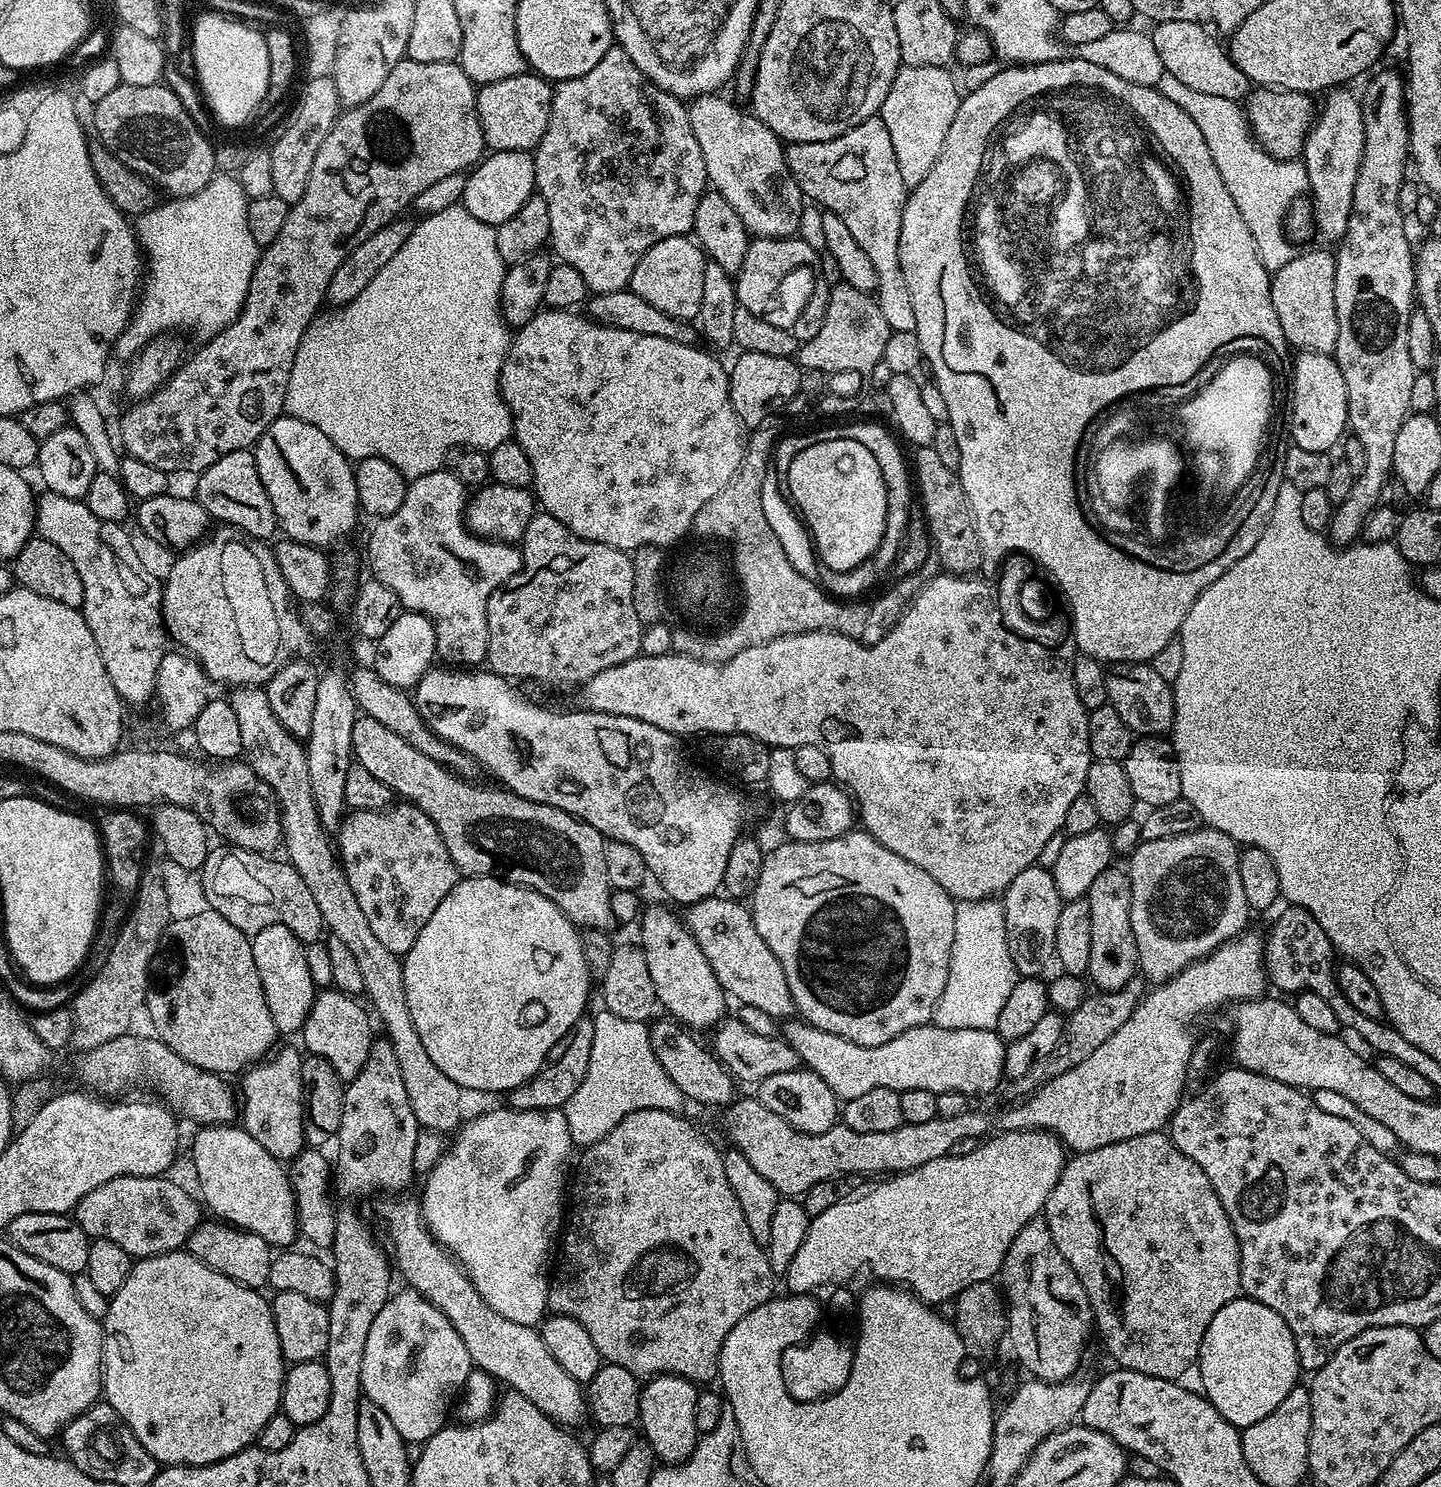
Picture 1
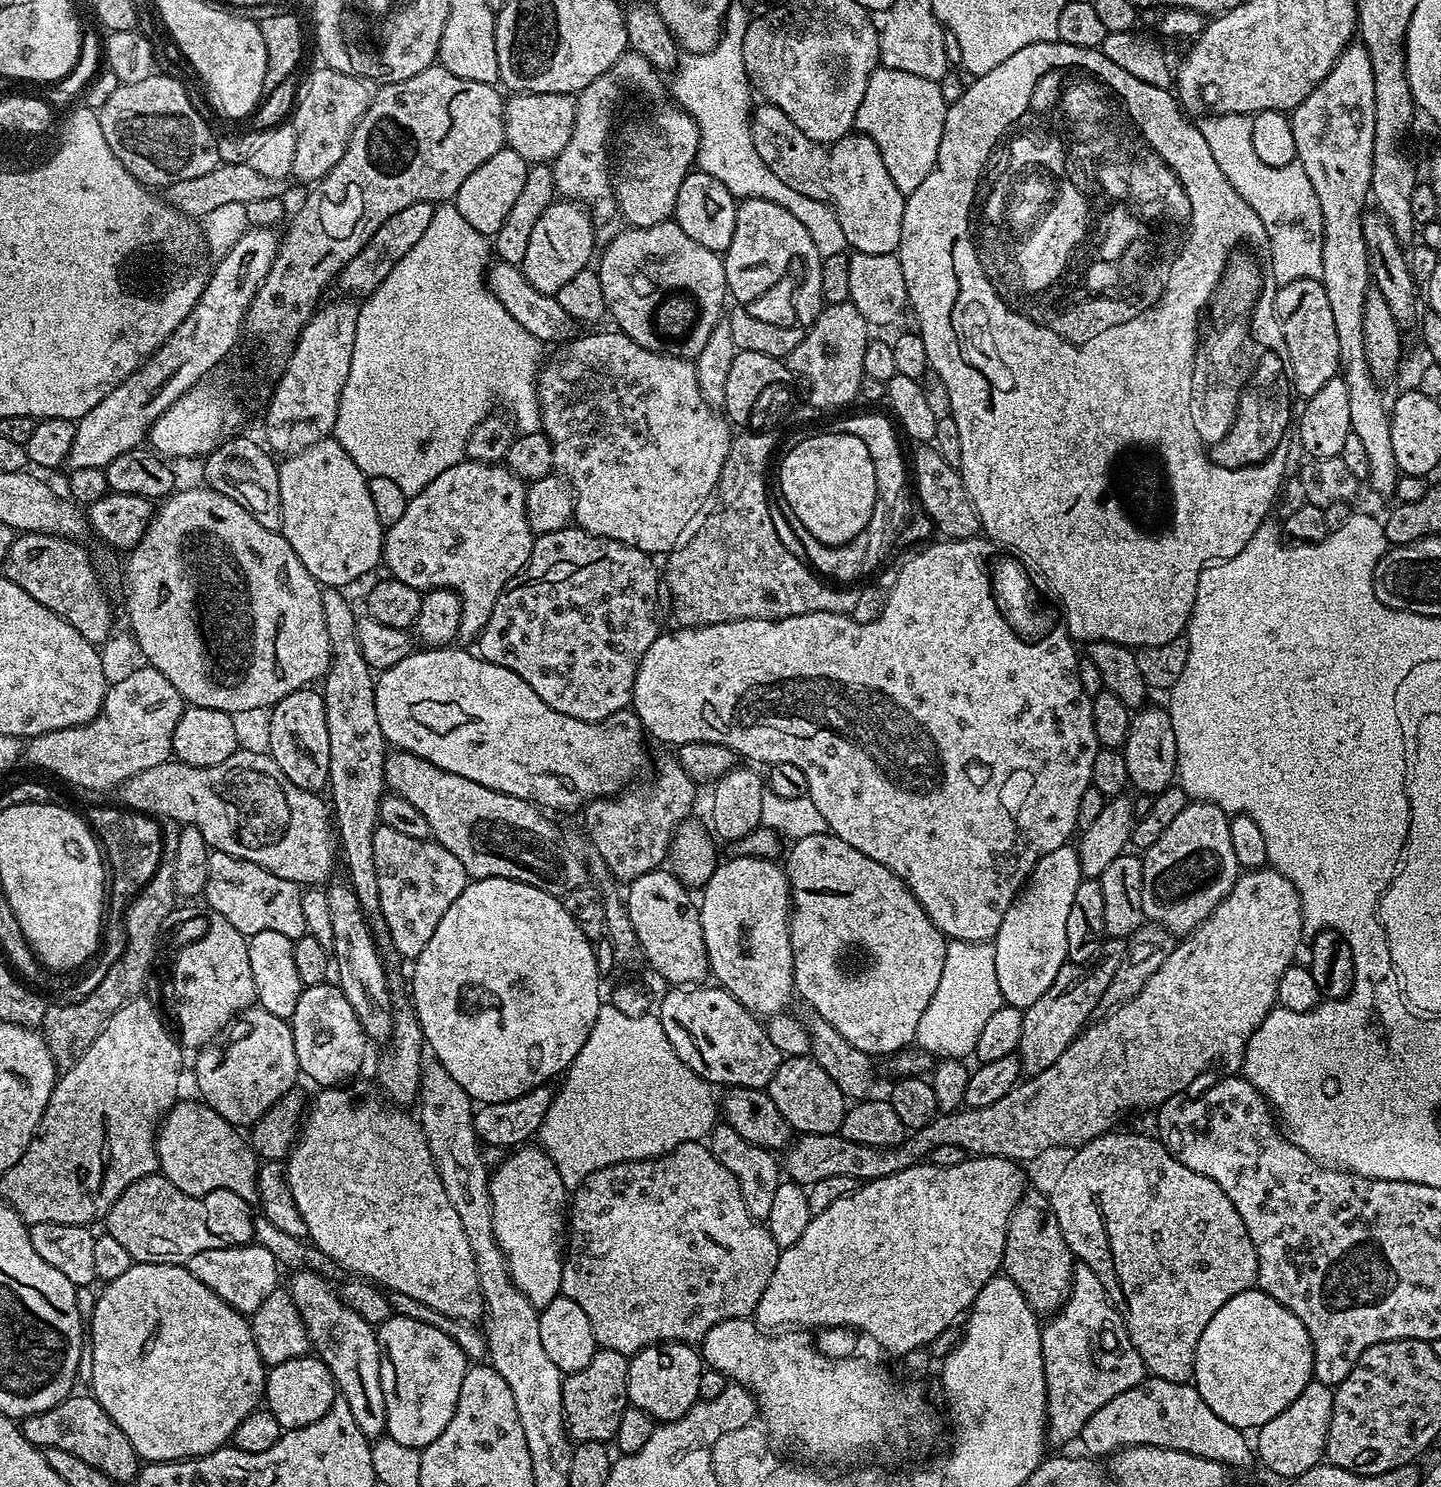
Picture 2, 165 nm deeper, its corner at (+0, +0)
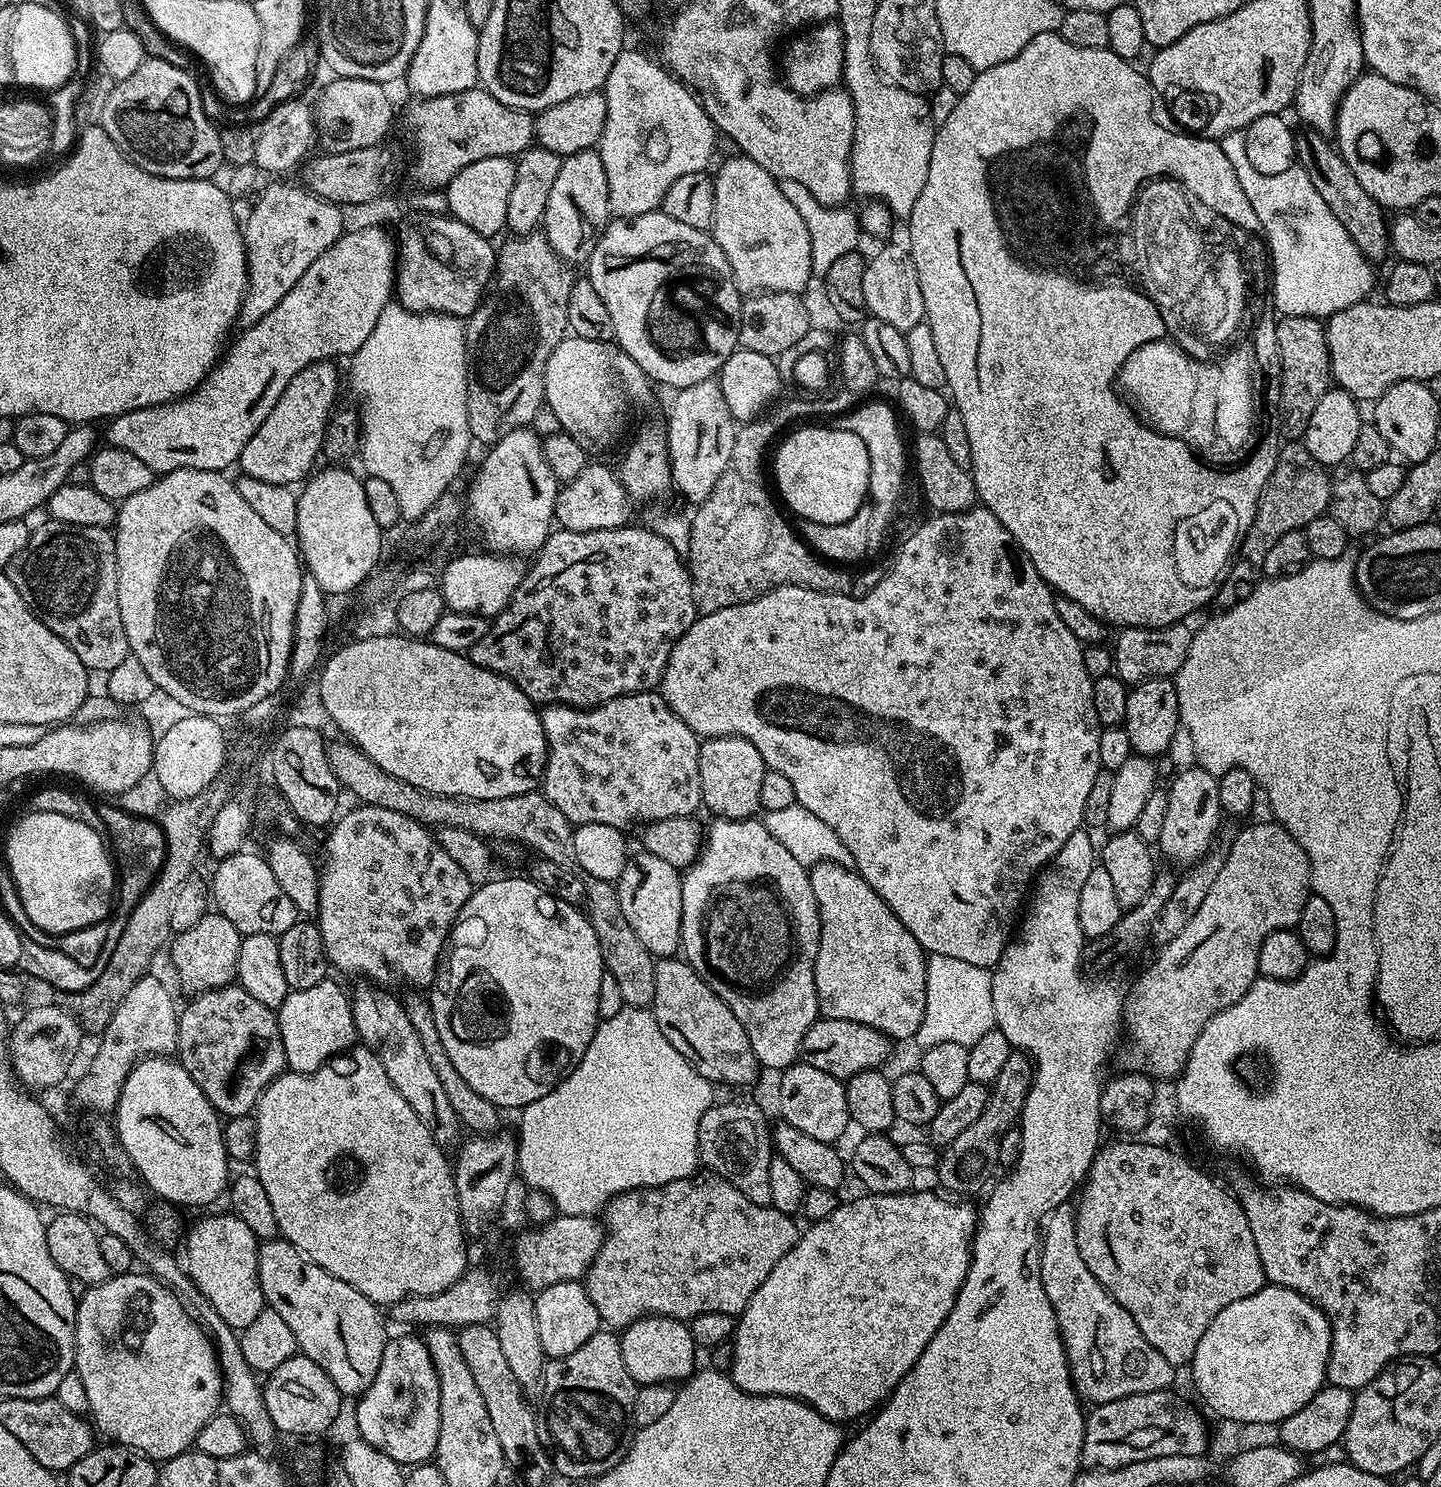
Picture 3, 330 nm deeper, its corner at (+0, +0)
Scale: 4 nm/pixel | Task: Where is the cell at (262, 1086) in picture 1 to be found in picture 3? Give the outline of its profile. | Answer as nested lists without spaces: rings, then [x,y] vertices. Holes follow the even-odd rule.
[[[238,986],[215,988],[191,997],[188,1005],[178,1012],[178,1062],[188,1071],[190,1078],[198,1082],[202,1094],[216,1107],[221,1117],[246,1116],[255,1109],[266,1086],[285,1071],[282,1034],[276,1021],[276,1012],[250,998],[246,990]]]

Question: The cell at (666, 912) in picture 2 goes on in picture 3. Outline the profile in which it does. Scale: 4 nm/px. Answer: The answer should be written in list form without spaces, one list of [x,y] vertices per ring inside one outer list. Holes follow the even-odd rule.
[[[643,850],[629,855],[620,879],[615,882],[618,902],[630,930],[638,934],[638,942],[646,946],[653,958],[672,958],[681,951],[682,930],[682,872],[654,854]]]

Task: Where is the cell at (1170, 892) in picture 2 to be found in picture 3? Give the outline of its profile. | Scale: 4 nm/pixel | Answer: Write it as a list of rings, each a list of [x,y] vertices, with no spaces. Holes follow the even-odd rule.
[[[1191,767],[1182,769],[1173,778],[1172,784],[1167,785],[1166,819],[1158,841],[1158,848],[1160,847],[1174,863],[1184,864],[1183,866],[1195,864],[1208,853],[1222,823],[1219,779],[1205,768]]]

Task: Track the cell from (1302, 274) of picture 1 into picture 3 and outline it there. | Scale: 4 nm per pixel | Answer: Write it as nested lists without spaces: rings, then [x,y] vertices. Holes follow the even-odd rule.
[[[1285,316],[1276,321],[1276,341],[1280,355],[1282,432],[1285,437],[1300,438],[1303,437],[1306,426],[1310,422],[1310,414],[1314,414],[1314,406],[1318,406],[1318,398],[1322,398],[1322,394],[1328,392],[1332,380],[1332,367],[1324,324],[1315,316]]]

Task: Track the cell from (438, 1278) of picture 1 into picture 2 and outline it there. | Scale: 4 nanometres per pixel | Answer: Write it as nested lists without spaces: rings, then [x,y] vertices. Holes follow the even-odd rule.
[[[348,1082],[343,1086],[317,1091],[316,1101],[313,1104],[311,1101],[302,1121],[302,1131],[286,1157],[286,1175],[290,1194],[294,1194],[294,1206],[298,1206],[298,1214],[302,1214],[302,1222],[306,1222],[307,1239],[322,1254],[328,1255],[340,1270],[348,1271],[348,1274],[353,1277],[363,1278],[389,1293],[397,1292],[416,1298],[426,1306],[433,1307],[438,1314],[471,1322],[479,1321],[479,1316],[481,1319],[485,1311],[478,1282],[478,1270],[474,1266],[474,1254],[470,1251],[470,1242],[466,1242],[466,1230],[462,1230],[458,1210],[454,1210],[450,1198],[446,1198],[446,1186],[442,1186],[440,1175],[434,1166],[434,1158],[430,1154],[430,1146],[426,1142],[426,1134],[420,1129],[419,1119],[415,1115],[407,1116],[404,1113],[407,1111],[403,1107],[393,1106],[381,1099],[377,1089],[371,1083],[370,1085],[356,1083],[360,1082]]]

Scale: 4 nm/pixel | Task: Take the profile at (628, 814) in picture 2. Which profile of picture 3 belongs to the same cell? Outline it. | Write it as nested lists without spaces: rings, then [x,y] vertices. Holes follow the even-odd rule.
[[[659,691],[635,692],[619,696],[597,708],[571,708],[550,704],[540,712],[544,737],[548,742],[548,761],[544,763],[542,793],[573,825],[606,823],[618,829],[671,816],[691,816],[701,807],[701,741],[670,710]]]

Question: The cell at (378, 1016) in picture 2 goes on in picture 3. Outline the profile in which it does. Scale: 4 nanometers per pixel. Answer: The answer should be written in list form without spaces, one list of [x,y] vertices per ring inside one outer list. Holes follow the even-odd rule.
[[[384,986],[368,987],[372,988],[356,988],[350,992],[359,1043],[370,1049],[378,1062],[382,1062],[386,1078],[390,1078],[390,1082],[394,1082],[394,1090],[398,1090],[398,1094],[402,1094],[402,1098],[410,1102],[410,1110],[414,1110],[414,1114],[422,1118],[432,1137],[442,1146],[452,1143],[455,1145],[461,1139],[460,1119],[458,1114],[454,1114],[454,1106],[450,1106],[450,1101],[446,1099],[442,1082],[438,1082],[437,1074],[430,1066],[430,1057],[422,1047],[414,1025],[410,1018],[406,1018],[401,997],[391,996]]]

